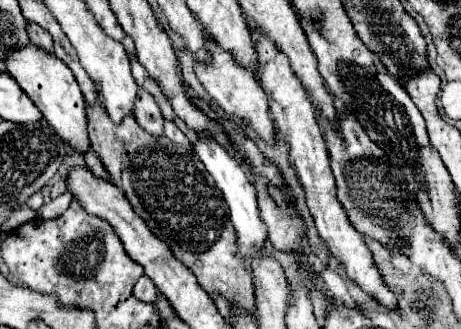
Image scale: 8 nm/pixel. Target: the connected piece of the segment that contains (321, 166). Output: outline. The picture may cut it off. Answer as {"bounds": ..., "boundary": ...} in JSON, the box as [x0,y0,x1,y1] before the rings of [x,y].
{"bounds":[256,35,396,309],"boundary":[[[260,35],[256,37],[256,51],[260,51],[260,79],[258,81],[264,93],[268,95],[268,105],[274,115],[278,135],[290,143],[290,165],[296,169],[296,175],[304,187],[306,203],[316,221],[316,229],[322,241],[326,243],[328,251],[336,257],[336,261],[344,267],[344,273],[350,281],[354,281],[364,293],[368,293],[382,307],[396,309],[396,295],[390,291],[390,287],[382,279],[372,259],[370,249],[366,247],[362,235],[350,223],[344,207],[340,205],[336,197],[338,189],[336,189],[336,179],[330,169],[330,155],[326,149],[324,135],[318,127],[318,119],[316,119],[316,113],[314,113],[314,107],[308,95],[304,95],[300,81],[296,79],[296,75],[292,75],[288,57],[280,55],[280,51],[276,51],[276,47],[268,43],[268,39],[260,39]]]}

